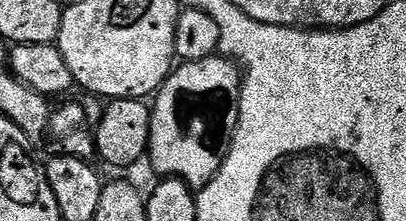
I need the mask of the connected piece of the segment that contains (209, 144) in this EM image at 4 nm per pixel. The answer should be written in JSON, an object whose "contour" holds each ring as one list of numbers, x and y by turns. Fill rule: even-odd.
{"contour":[[222,55,185,61,176,66,168,72,153,97,147,157,160,178,180,177,187,185,202,187,214,179,215,172,221,167,227,147,231,144,231,134,239,121,241,69,236,62]]}

